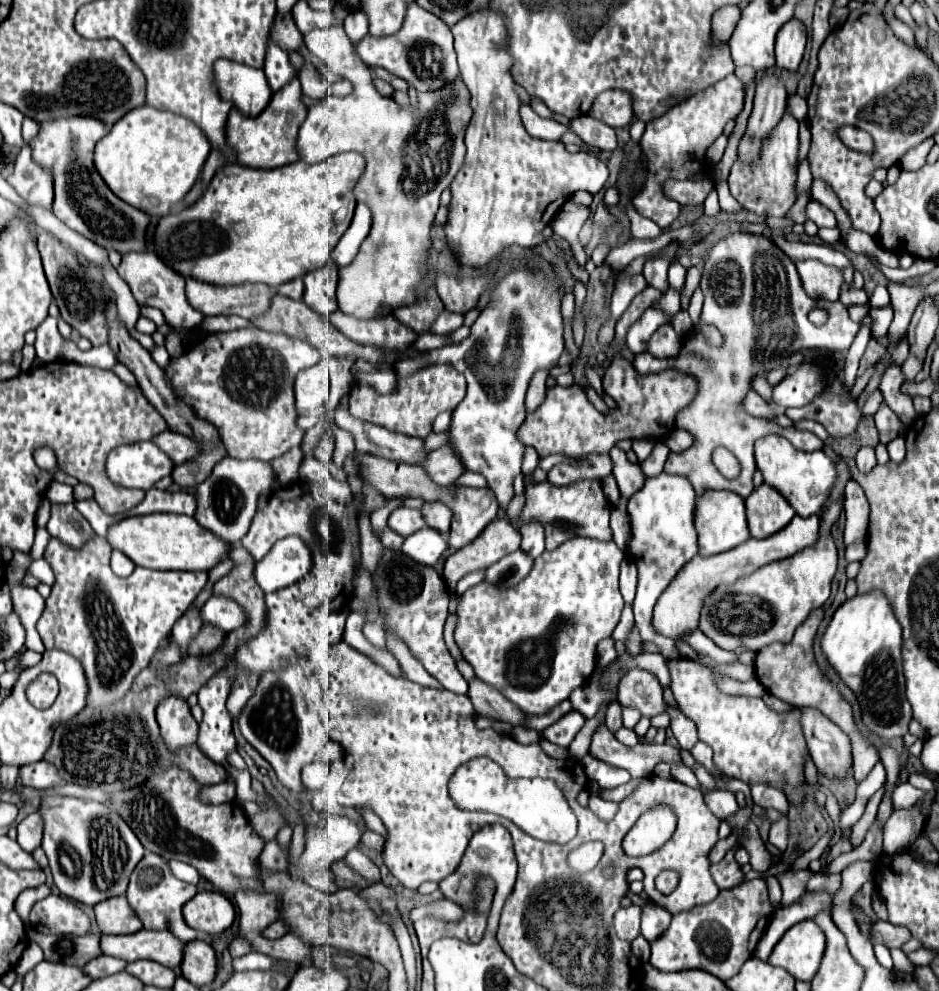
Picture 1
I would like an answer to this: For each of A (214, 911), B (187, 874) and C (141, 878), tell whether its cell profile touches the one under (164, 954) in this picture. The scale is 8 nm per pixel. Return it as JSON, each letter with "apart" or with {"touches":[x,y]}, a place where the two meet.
{"A":"apart","B":"apart","C":{"touches":[168,931]}}

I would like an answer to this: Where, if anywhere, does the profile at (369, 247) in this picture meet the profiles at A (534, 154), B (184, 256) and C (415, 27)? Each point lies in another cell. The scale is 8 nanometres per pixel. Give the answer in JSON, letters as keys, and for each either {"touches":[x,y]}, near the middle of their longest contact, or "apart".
{"A":{"touches":[466,127]},"B":{"touches":[339,153]},"C":{"touches":[439,87]}}

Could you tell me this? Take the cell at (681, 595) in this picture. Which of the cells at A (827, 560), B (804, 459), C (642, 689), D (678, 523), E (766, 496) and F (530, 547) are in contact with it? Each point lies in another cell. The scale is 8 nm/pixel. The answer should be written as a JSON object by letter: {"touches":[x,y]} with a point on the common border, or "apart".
{"A":{"touches":[756,570]},"B":{"touches":[808,516]},"C":"apart","D":{"touches":[660,595]},"E":{"touches":[774,533]},"F":"apart"}

